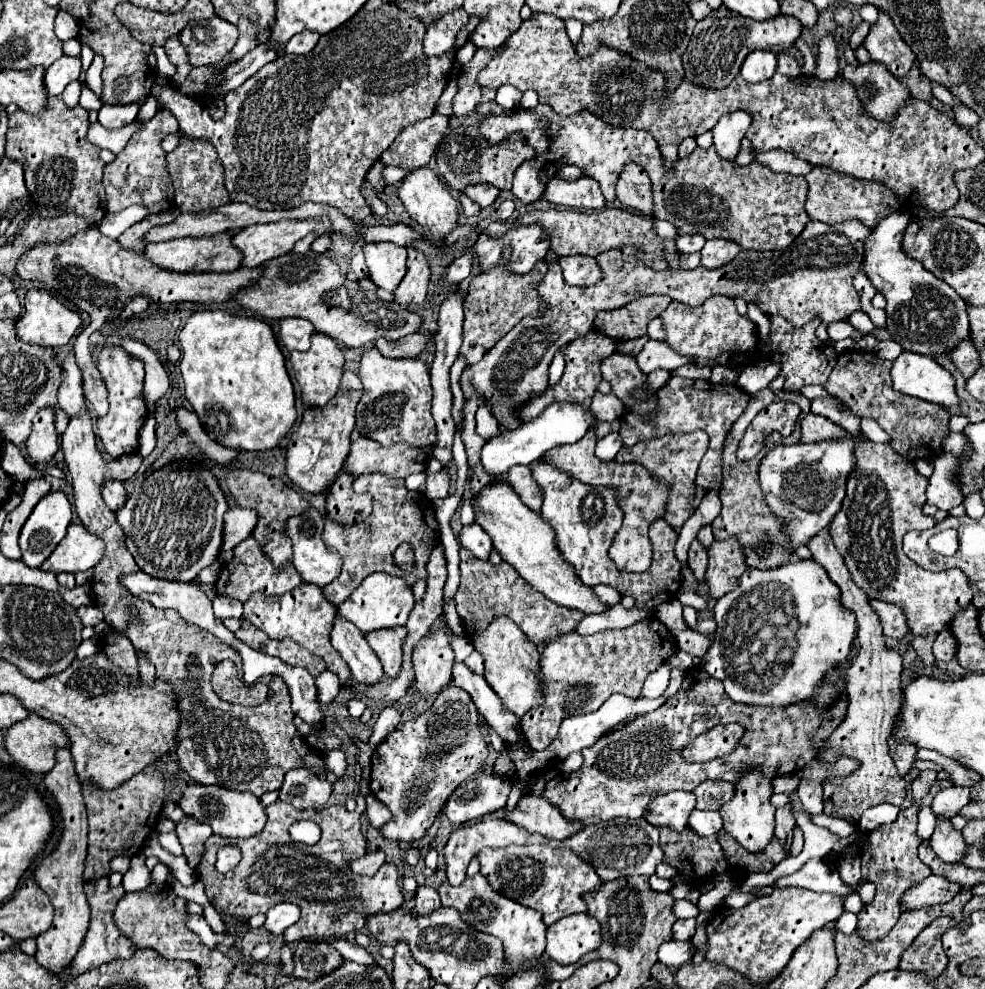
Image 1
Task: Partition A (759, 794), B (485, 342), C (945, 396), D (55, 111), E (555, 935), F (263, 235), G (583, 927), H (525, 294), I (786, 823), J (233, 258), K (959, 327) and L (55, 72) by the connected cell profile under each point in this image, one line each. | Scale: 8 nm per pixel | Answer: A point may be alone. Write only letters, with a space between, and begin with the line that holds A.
A
B H
C
D
E G
F
I
J
K
L

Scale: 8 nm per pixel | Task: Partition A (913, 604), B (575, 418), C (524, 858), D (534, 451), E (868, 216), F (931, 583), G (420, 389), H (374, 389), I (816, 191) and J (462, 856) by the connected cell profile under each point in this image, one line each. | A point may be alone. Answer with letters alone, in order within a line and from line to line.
A F
B D
C
E I
G H
J

